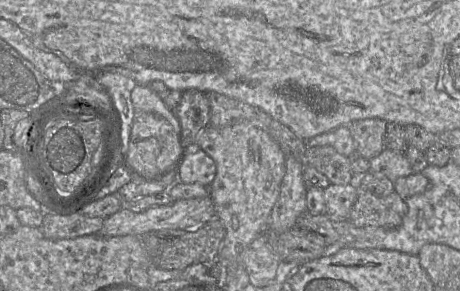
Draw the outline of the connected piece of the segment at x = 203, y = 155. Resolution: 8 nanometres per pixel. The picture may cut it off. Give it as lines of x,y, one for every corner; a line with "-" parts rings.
190,145
190,151
180,166
178,181
183,183
199,183
210,187
215,176
215,161
200,147

